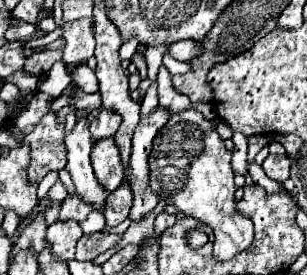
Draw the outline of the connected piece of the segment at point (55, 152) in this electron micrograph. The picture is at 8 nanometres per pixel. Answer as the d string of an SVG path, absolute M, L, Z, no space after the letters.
M54 114L44 116L24 140L32 148L28 166L28 180L32 184L38 184L48 172L60 172L66 166L64 124Z

